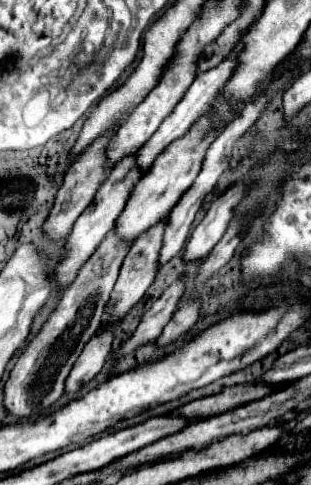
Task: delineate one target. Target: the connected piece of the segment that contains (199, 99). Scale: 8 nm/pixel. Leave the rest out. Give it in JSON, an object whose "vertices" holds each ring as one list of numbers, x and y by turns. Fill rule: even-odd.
{"vertices":[[235,47,235,55,231,55,231,59,225,59,221,65,209,69,203,75,197,75,195,81,191,83,191,87,187,89,187,93,183,95,183,99,175,105,173,113,161,123,159,131,155,131,155,135,139,149,139,167,143,167,143,171,147,171,147,167,151,167,151,163,159,157,159,149,167,147,167,143,171,143,173,139,179,139,179,135,183,135,183,131,191,129,191,123,195,123,195,119,199,119,199,115,205,115,211,107,211,103,215,101,215,95,219,95,219,91,223,89,223,83,231,77,229,73,235,67,235,57,239,55,239,47]]}

